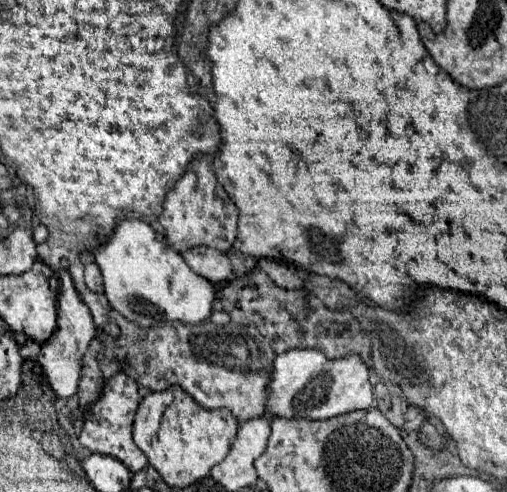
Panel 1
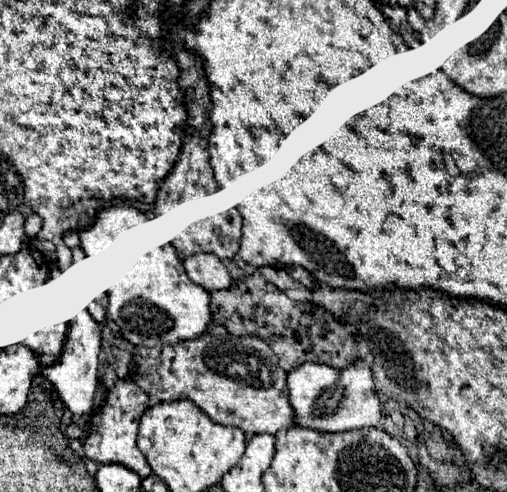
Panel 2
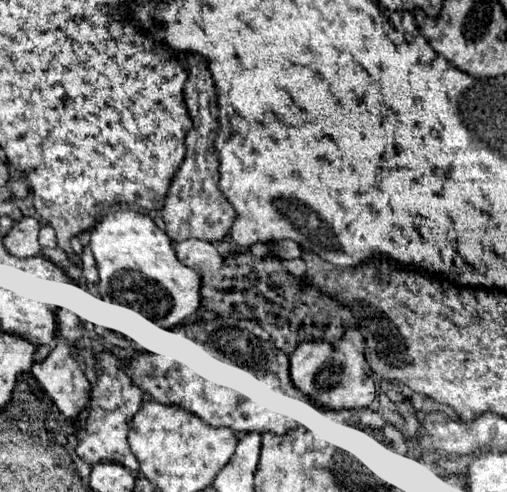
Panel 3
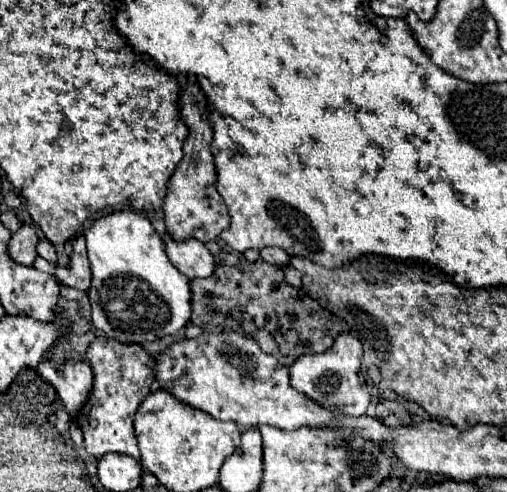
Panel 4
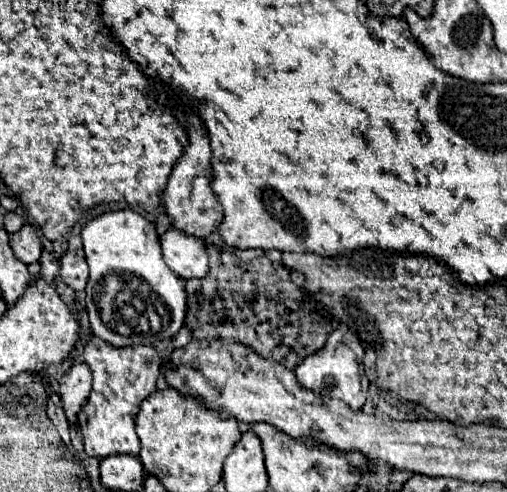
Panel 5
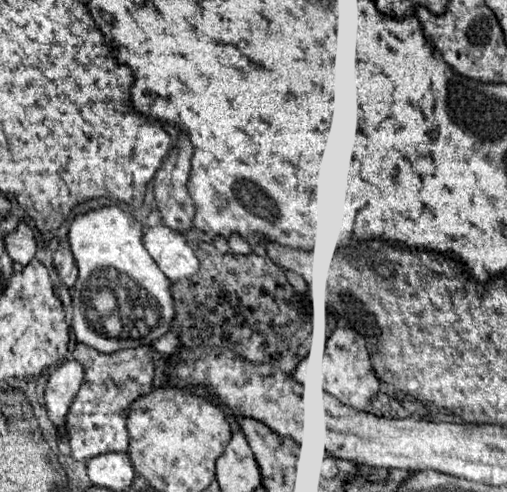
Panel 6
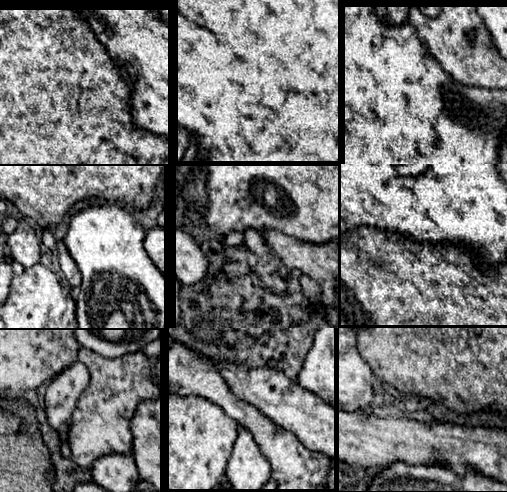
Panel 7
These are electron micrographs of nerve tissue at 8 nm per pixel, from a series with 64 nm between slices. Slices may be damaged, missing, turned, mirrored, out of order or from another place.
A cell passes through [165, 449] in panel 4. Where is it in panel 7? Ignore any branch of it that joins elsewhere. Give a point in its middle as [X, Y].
[185, 442]

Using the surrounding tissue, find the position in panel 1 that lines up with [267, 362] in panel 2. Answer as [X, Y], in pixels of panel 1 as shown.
[259, 350]

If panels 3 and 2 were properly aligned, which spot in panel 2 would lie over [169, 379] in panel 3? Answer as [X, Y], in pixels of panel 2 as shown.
[179, 380]

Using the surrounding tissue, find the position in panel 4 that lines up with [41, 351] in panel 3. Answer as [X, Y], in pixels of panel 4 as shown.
[45, 341]

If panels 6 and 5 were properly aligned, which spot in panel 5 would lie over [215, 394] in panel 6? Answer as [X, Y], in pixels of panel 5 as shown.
[223, 394]

